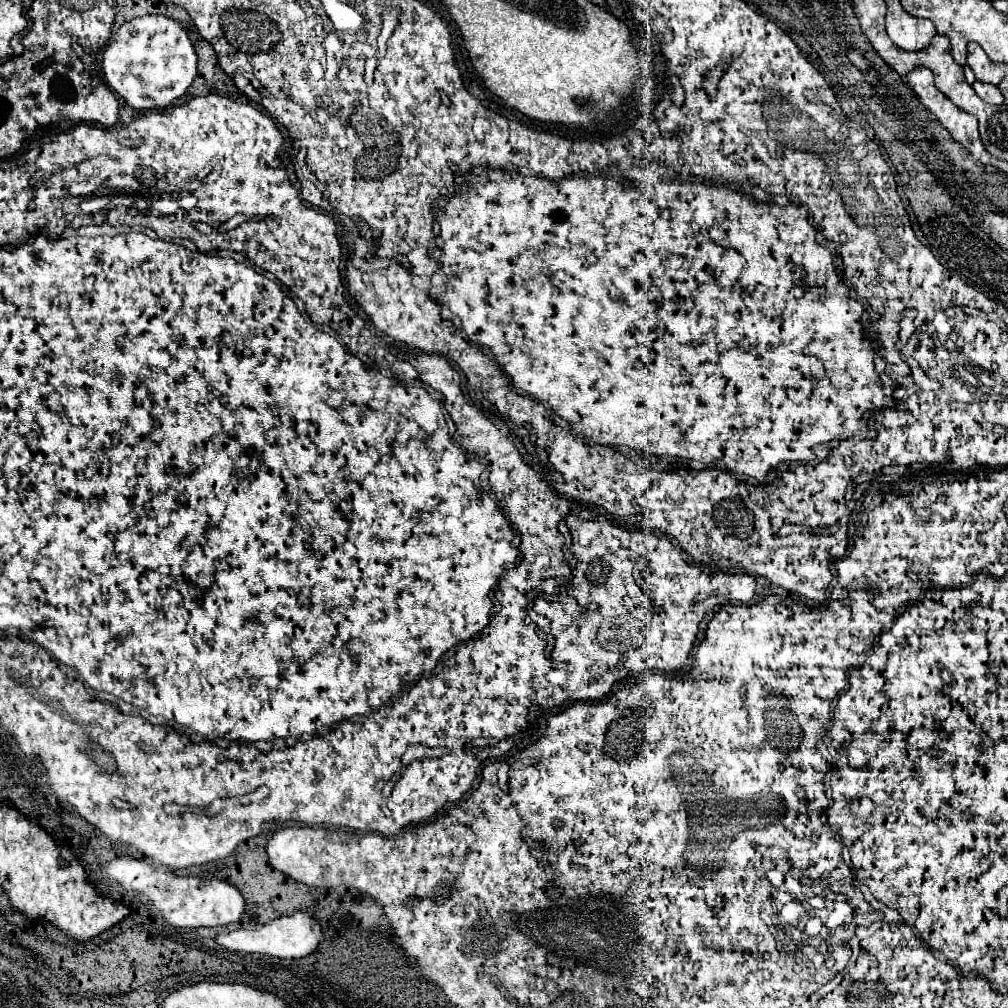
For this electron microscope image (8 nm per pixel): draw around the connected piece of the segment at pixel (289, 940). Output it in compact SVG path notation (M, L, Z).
M294 912L292 916L280 916L280 918L264 924L258 930L232 930L228 934L220 934L216 938L216 942L228 950L246 952L246 954L260 952L260 954L270 954L276 958L302 958L302 956L312 954L318 948L322 936L324 936L324 932L316 918L312 918L306 912Z

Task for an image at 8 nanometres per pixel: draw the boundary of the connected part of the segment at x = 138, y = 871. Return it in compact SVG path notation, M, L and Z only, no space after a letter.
M118 858L108 864L108 876L122 884L126 890L136 890L146 894L152 904L162 912L162 916L174 926L198 928L198 926L226 926L236 922L244 912L244 898L240 890L224 880L210 878L200 880L194 876L178 876L170 870L156 868L146 860Z

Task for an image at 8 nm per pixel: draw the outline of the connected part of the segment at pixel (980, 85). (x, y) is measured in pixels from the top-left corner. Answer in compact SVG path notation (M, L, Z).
M976 80L976 82L972 84L972 88L974 88L976 94L978 94L984 102L988 102L988 104L996 104L996 106L1000 106L1000 104L1004 102L1000 90L998 90L994 84L984 84L984 82L978 82L978 80Z

